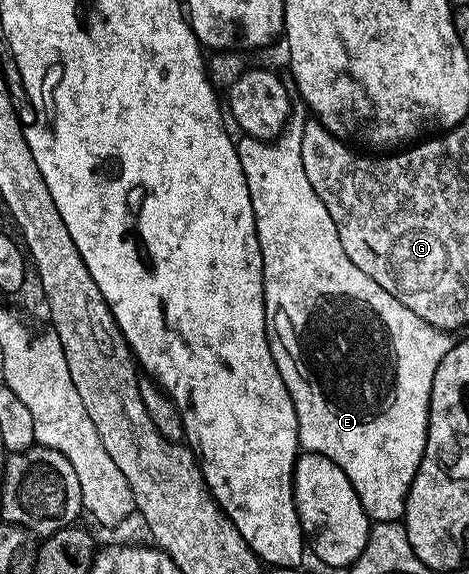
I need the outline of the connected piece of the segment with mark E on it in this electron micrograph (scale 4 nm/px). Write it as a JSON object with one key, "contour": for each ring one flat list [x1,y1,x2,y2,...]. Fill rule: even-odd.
{"contour":[[295,112,275,141,258,142,243,136,237,142,261,244,269,348,297,412,300,447,333,460,349,476,372,523,397,522,407,507,407,493,426,448,433,376,453,338,448,331,421,320,417,312,409,312,401,300,389,296,377,280,369,280,345,256,337,224,313,192,313,184,305,176,305,164,301,164,301,136,307,121]]}

